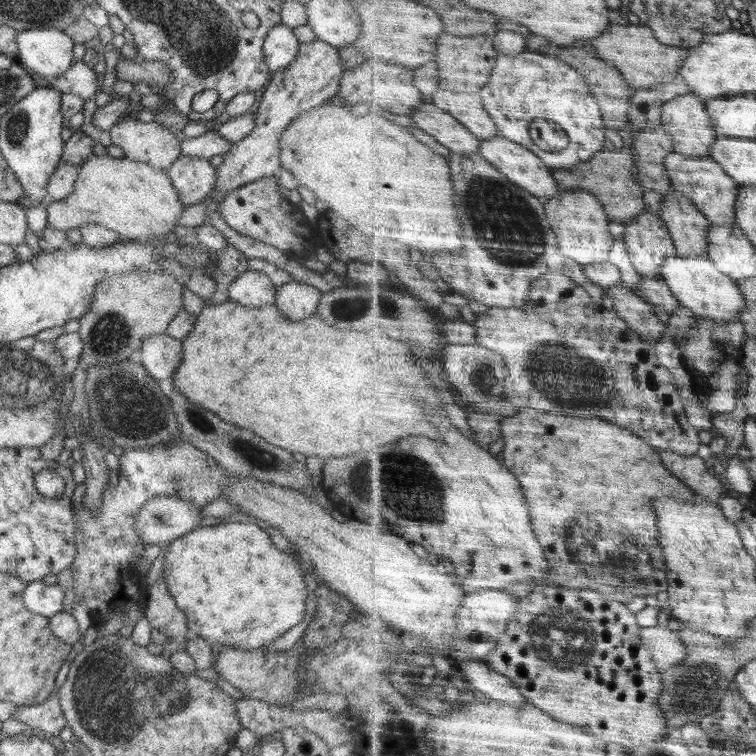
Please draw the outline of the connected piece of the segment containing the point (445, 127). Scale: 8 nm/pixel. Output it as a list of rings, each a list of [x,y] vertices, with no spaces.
[[[426,102],[416,114],[412,114],[412,118],[418,127],[427,130],[438,142],[457,153],[470,155],[480,153],[483,149],[483,139],[479,135],[433,102]]]

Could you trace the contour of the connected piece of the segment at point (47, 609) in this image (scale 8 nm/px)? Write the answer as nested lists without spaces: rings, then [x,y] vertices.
[[[42,580],[32,581],[26,586],[22,601],[32,613],[50,617],[64,610],[64,591],[58,584],[48,585]]]

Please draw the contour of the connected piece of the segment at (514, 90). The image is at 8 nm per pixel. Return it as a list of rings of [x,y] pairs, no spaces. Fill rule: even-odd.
[[[532,50],[518,56],[499,55],[491,81],[480,93],[488,112],[498,123],[500,134],[529,147],[554,169],[571,169],[572,166],[590,162],[606,149],[608,127],[599,99],[587,78],[575,66],[559,58]],[[534,118],[545,118],[560,124],[569,134],[569,146],[556,152],[542,150],[530,136],[530,124]]]

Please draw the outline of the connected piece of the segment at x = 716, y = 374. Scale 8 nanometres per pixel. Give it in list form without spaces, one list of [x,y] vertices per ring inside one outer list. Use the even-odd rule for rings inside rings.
[[[695,315],[695,318],[696,324],[682,336],[680,342],[676,343],[682,349],[687,366],[700,371],[708,380],[711,389],[707,393],[708,402],[704,406],[710,414],[734,412],[738,406],[740,374],[744,369],[748,373],[745,368],[745,346],[750,334],[745,324],[738,318],[728,324],[718,324],[710,318],[702,318],[699,315]]]

